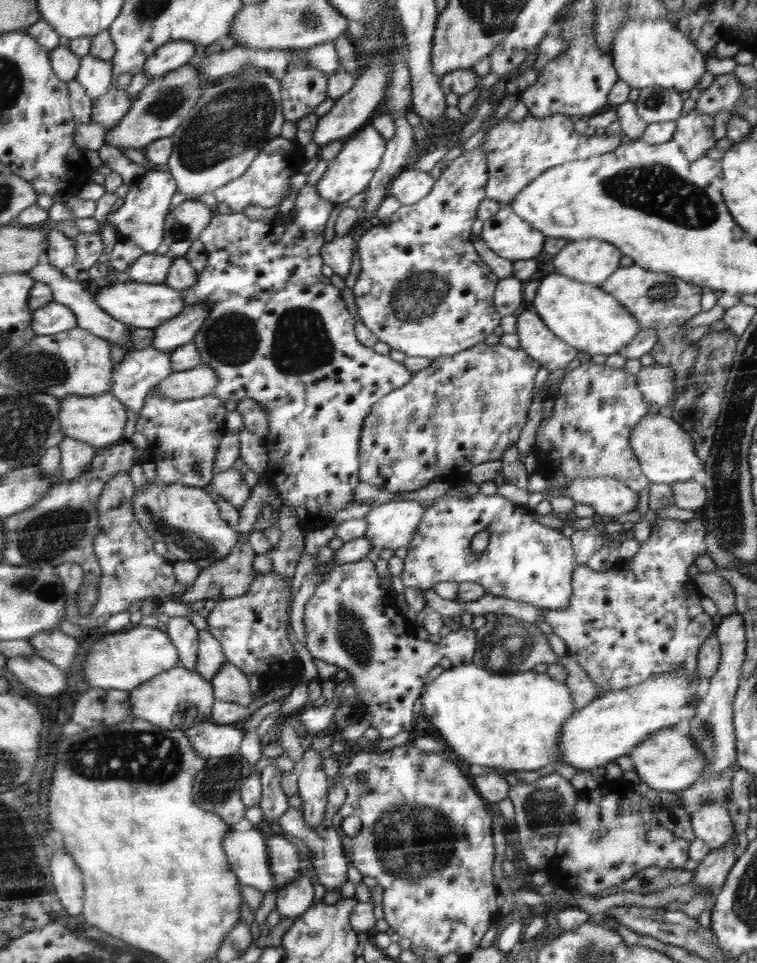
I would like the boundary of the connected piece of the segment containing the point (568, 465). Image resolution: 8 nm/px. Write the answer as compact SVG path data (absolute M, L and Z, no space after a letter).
M575 363L568 368L560 383L555 386L552 400L554 406L551 414L548 418L542 418L535 437L541 468L537 468L534 474L542 472L550 477L558 473L570 479L609 477L620 480L636 492L641 492L642 488L648 486L648 478L643 474L642 465L630 442L631 430L638 426L642 418L647 416L646 412L650 410L650 404L636 388L634 374L625 372L624 369L615 369L606 363Z

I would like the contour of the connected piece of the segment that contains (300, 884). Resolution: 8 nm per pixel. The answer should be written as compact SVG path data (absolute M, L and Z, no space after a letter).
M300 873L300 876L293 883L277 890L275 909L282 916L298 918L312 906L312 903L316 902L313 894L312 879Z

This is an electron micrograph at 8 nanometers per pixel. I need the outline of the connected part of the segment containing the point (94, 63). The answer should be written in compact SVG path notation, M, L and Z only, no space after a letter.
M88 54L80 60L80 70L75 74L75 80L85 88L90 98L95 99L115 87L112 66L112 61L102 61Z

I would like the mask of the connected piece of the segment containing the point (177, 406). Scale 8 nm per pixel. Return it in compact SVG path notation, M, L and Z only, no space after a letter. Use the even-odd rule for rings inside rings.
M155 386L151 388L151 392L144 399L144 404L140 414L138 415L138 419L136 422L136 430L142 434L142 436L146 436L147 444L149 446L148 451L150 452L151 460L156 464L156 478L155 480L159 483L164 484L184 484L184 486L190 487L199 487L205 488L209 485L214 478L214 458L216 458L216 452L218 450L218 444L220 444L221 438L228 432L229 428L227 427L227 414L229 411L226 410L225 403L222 402L220 398L216 398L214 394L210 393L208 395L204 395L202 398L190 398L184 400L175 400L172 398L166 398L162 394L155 394L153 390ZM200 465L200 469L198 469L198 473L194 473L194 466Z

